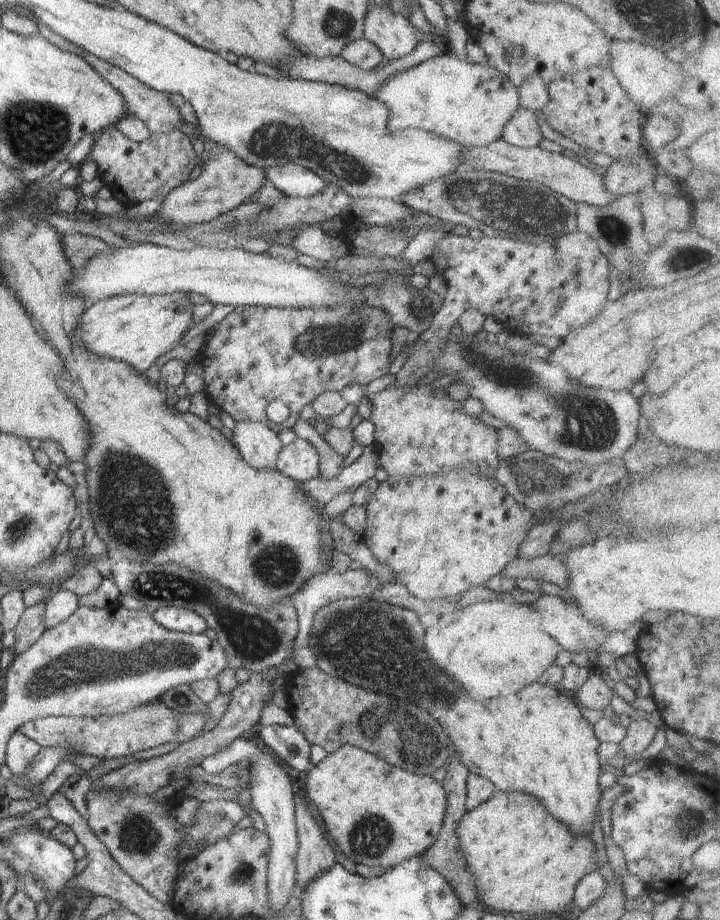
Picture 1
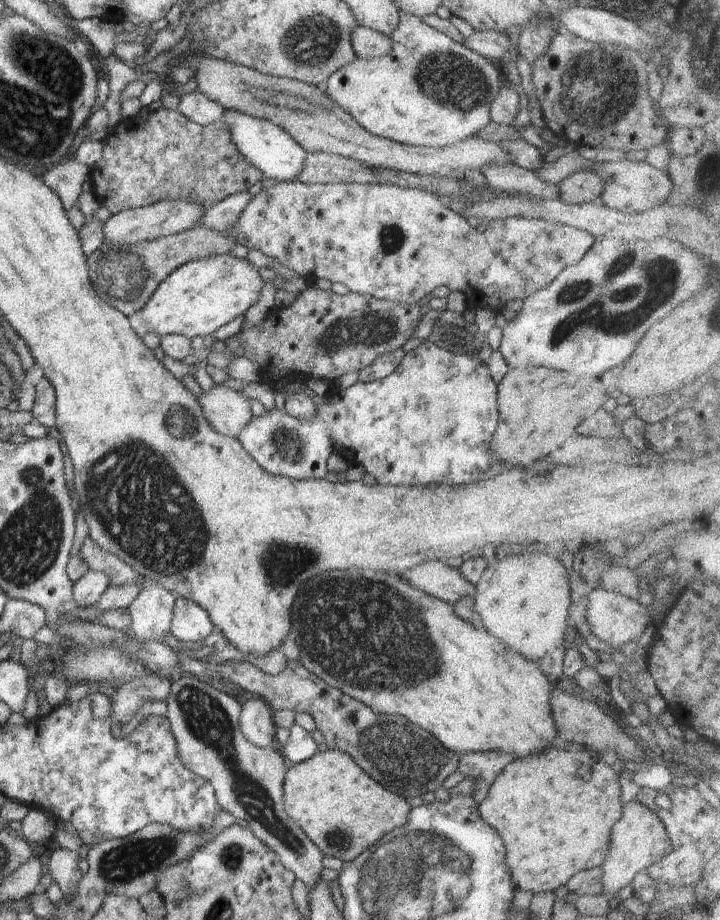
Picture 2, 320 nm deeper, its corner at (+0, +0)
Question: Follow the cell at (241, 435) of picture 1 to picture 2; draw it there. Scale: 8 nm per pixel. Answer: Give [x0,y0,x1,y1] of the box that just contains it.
[194,383,253,437]

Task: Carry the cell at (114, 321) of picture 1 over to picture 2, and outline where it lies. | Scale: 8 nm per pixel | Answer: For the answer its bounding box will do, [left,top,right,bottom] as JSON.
[141,254,265,339]

